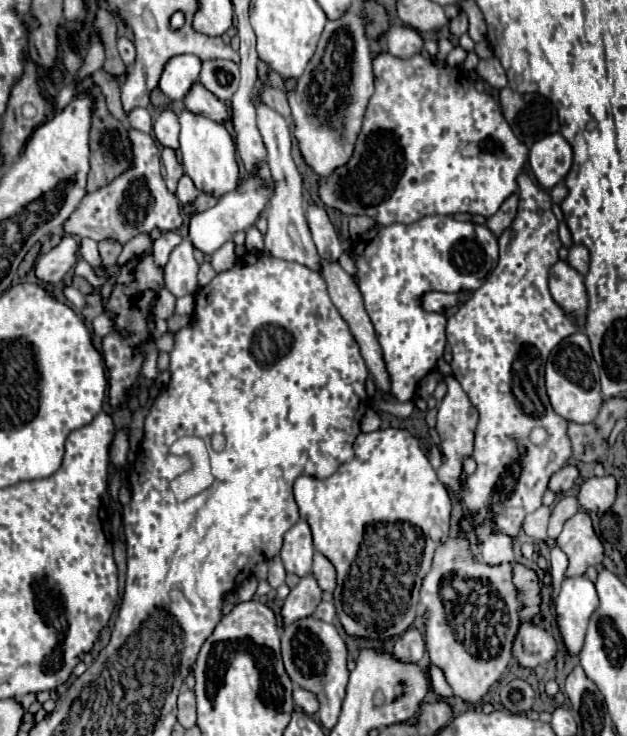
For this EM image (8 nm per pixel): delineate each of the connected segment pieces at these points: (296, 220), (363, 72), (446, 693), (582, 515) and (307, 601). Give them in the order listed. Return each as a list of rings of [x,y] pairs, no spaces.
[[[257,103],[257,125],[263,137],[263,143],[267,147],[267,161],[271,167],[271,175],[275,179],[275,195],[269,201],[267,209],[267,221],[269,229],[265,235],[265,253],[285,259],[285,261],[295,261],[299,265],[311,267],[311,271],[319,273],[319,253],[315,249],[315,243],[311,239],[307,219],[303,215],[303,197],[301,197],[301,177],[299,171],[291,159],[291,131],[287,127],[287,121],[273,109]]]
[[[347,11],[345,17],[327,21],[317,51],[307,63],[305,73],[297,79],[297,85],[293,89],[281,89],[291,107],[295,121],[293,135],[305,163],[317,175],[331,175],[335,167],[341,167],[351,159],[369,97],[373,95],[371,49],[365,37],[363,17],[355,11]]]
[[[433,663],[429,665],[429,679],[431,679],[431,689],[433,689],[437,695],[441,695],[441,697],[445,697],[445,699],[453,695],[449,683],[445,681],[443,671],[439,671],[439,667],[435,667]]]
[[[577,511],[565,521],[563,531],[557,537],[557,547],[567,555],[569,561],[565,577],[585,575],[587,567],[599,567],[605,559],[603,543],[597,537],[587,511]]]
[[[313,575],[303,577],[291,589],[291,593],[287,595],[287,599],[283,601],[283,607],[281,607],[283,627],[287,627],[287,625],[291,625],[291,623],[295,623],[299,619],[305,619],[305,617],[313,615],[319,603],[321,603],[321,589],[319,589],[315,577]]]

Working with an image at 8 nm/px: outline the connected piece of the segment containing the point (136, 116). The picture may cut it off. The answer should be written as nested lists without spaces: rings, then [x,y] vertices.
[[[135,107],[133,111],[127,113],[127,123],[131,129],[137,129],[141,133],[151,133],[153,131],[153,123],[151,123],[151,115],[147,109],[143,107]]]

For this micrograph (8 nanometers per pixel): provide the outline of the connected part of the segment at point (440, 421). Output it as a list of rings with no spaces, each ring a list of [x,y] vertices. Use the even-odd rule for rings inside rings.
[[[433,371],[433,377],[447,385],[447,395],[443,397],[443,401],[439,405],[439,413],[437,413],[437,433],[441,437],[441,451],[443,451],[443,457],[445,457],[437,475],[439,475],[439,481],[447,483],[461,501],[461,491],[459,491],[461,481],[459,481],[459,477],[463,475],[463,457],[473,453],[473,435],[475,435],[479,415],[477,415],[477,409],[471,405],[469,397],[465,395],[465,391],[459,387],[459,381],[455,377],[451,377],[451,375],[441,377],[439,371]]]

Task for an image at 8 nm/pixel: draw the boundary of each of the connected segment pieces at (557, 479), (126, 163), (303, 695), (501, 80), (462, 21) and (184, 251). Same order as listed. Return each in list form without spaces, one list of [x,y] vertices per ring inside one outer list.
[[[565,465],[565,467],[559,469],[555,475],[551,475],[551,479],[549,479],[549,489],[551,489],[553,493],[567,493],[569,489],[575,487],[577,477],[579,477],[577,467]]]
[[[85,77],[81,83],[83,91],[91,91],[95,95],[95,111],[91,111],[91,131],[89,131],[89,151],[91,151],[91,171],[87,177],[87,191],[97,191],[123,175],[127,167],[131,167],[131,141],[127,139],[127,127],[123,121],[115,119],[107,105],[101,89],[93,83],[91,77]]]
[[[299,687],[293,689],[293,701],[295,701],[295,705],[301,707],[307,715],[315,715],[317,709],[319,709],[319,703],[317,703],[315,695],[309,693],[309,691],[305,691],[305,689],[299,689]]]
[[[481,59],[479,65],[477,65],[477,75],[489,83],[491,87],[495,89],[503,89],[507,87],[507,75],[505,75],[505,69],[501,67],[499,59]]]
[[[461,11],[455,19],[451,19],[449,31],[451,31],[451,35],[455,35],[455,37],[461,37],[463,33],[467,33],[467,15],[465,15],[463,11]]]
[[[183,237],[183,243],[171,251],[171,259],[165,265],[165,287],[175,295],[191,295],[197,285],[197,271],[199,263],[193,257],[193,245],[189,237]]]

